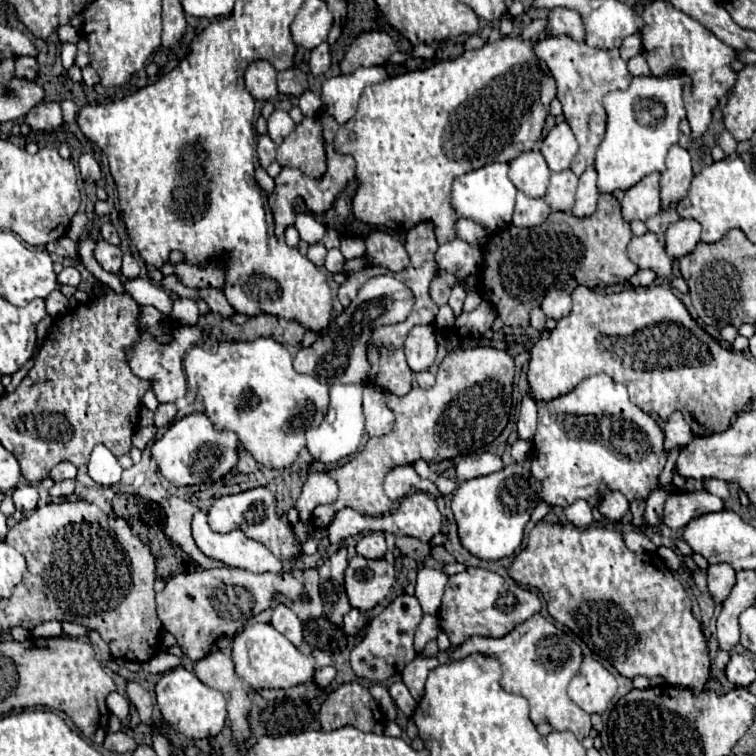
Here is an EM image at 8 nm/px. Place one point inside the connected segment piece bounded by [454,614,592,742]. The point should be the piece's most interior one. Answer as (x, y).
(543, 682)

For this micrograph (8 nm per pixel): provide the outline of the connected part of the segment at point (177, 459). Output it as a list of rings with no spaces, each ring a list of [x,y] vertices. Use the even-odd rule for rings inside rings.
[[[194,412],[174,422],[166,434],[154,442],[152,458],[158,464],[160,474],[174,486],[192,486],[192,484],[208,484],[220,480],[226,472],[230,472],[238,458],[238,438],[232,432],[216,432],[208,416],[202,412]]]

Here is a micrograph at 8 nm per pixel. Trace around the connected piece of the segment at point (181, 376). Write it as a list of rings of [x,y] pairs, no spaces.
[[[174,326],[174,340],[170,344],[158,344],[152,336],[142,332],[140,342],[126,350],[130,368],[136,376],[152,382],[152,390],[156,392],[158,402],[176,402],[186,394],[186,374],[182,368],[182,358],[192,344],[206,340],[206,336],[208,334],[204,330],[198,330],[196,326]]]

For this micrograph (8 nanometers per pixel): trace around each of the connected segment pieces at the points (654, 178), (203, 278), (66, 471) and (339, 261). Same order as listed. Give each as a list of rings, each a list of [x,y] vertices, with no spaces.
[[[648,174],[636,186],[628,188],[622,198],[622,218],[626,222],[642,220],[660,212],[660,174]]]
[[[182,262],[174,266],[174,274],[184,286],[190,286],[190,288],[222,288],[224,284],[224,270],[218,264],[198,268]]]
[[[60,462],[58,466],[52,468],[50,472],[50,478],[56,482],[60,480],[66,480],[66,478],[76,478],[76,466],[72,462]]]
[[[334,248],[334,250],[330,250],[330,252],[328,252],[328,256],[326,256],[326,264],[324,264],[324,266],[326,266],[326,270],[328,270],[328,272],[342,272],[344,262],[346,262],[346,260],[344,260],[342,252]]]

